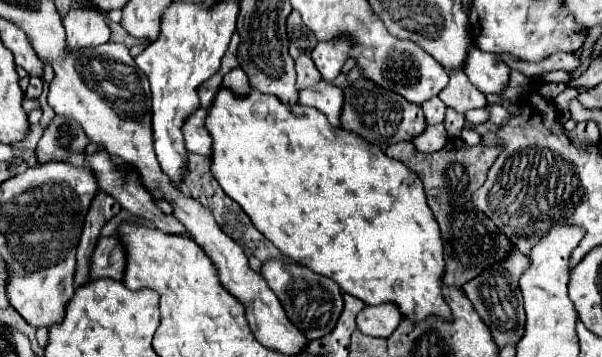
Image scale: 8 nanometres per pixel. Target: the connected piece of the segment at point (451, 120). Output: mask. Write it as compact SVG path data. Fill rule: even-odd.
M448 107L446 109L446 119L444 119L444 127L446 127L448 137L460 137L462 125L464 125L464 115L460 115L458 111Z

